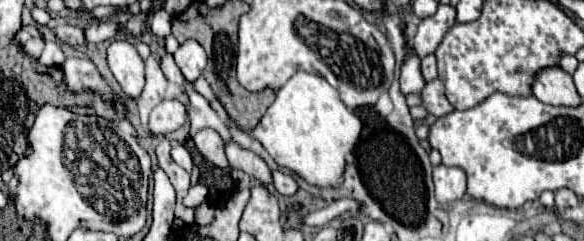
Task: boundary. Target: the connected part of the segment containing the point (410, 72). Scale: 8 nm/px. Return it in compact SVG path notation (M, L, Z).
M409 49L409 59L401 67L399 83L401 83L401 93L403 95L407 95L407 93L421 93L421 89L425 85L425 81L421 77L421 71L419 71L419 59L413 53L413 49Z

